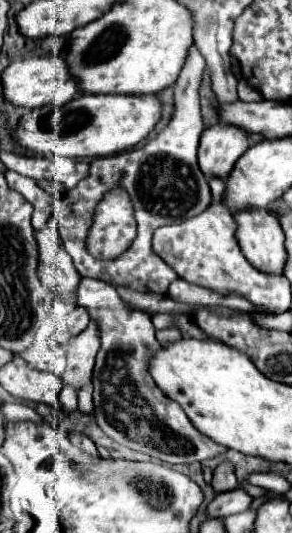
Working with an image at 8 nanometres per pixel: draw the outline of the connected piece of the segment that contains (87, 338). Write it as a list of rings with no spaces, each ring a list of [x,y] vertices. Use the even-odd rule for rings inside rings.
[[[90,323],[78,337],[68,343],[68,365],[62,375],[62,383],[80,391],[90,385],[94,359],[98,353],[98,333],[94,331],[94,323]]]

